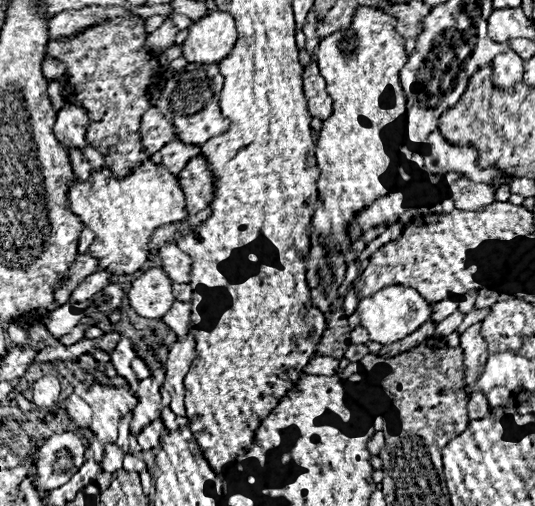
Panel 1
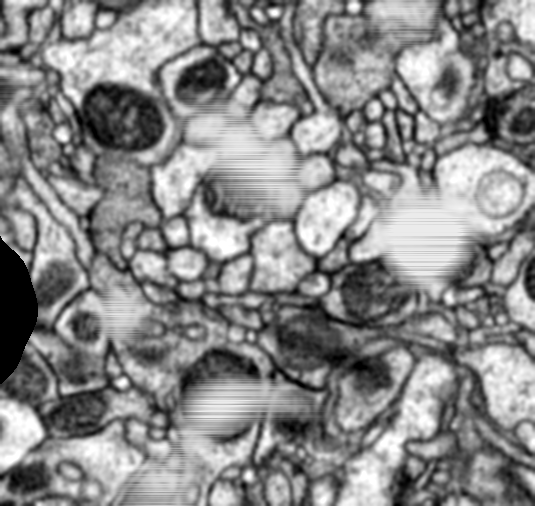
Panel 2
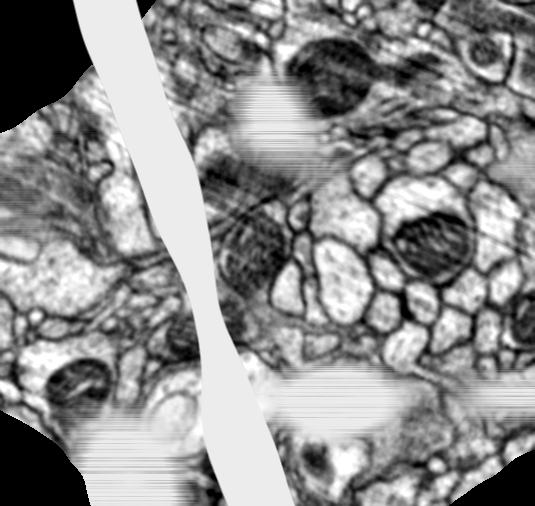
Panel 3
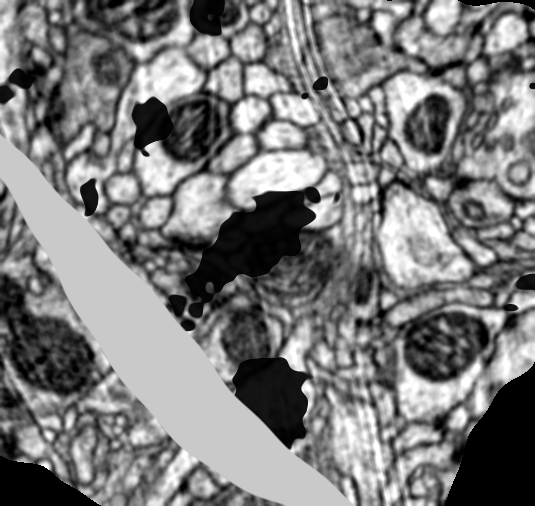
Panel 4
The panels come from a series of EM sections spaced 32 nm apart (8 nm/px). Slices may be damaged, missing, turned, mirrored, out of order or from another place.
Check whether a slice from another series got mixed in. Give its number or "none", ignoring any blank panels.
1

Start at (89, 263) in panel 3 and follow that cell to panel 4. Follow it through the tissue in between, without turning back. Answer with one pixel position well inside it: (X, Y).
(353, 441)

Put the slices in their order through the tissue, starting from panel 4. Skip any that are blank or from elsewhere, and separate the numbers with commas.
4, 3, 2

